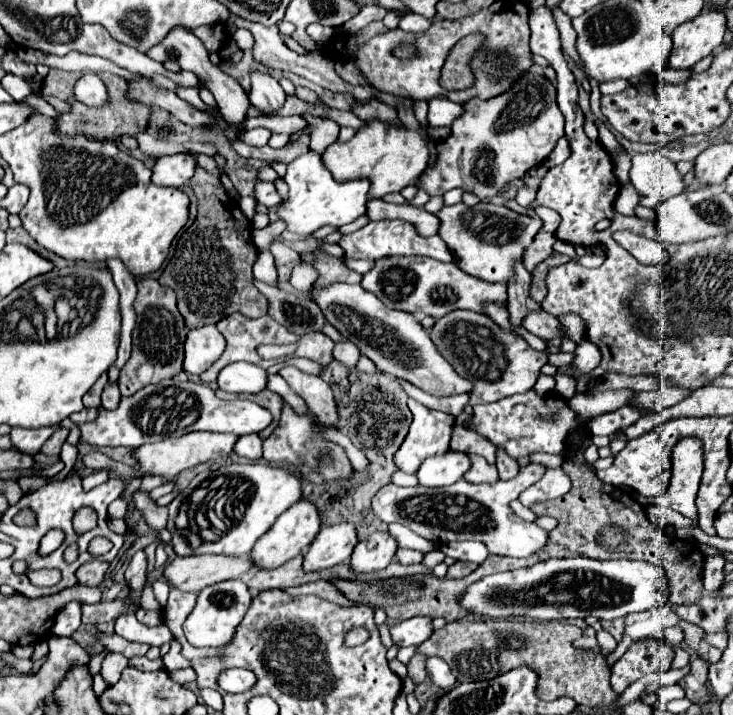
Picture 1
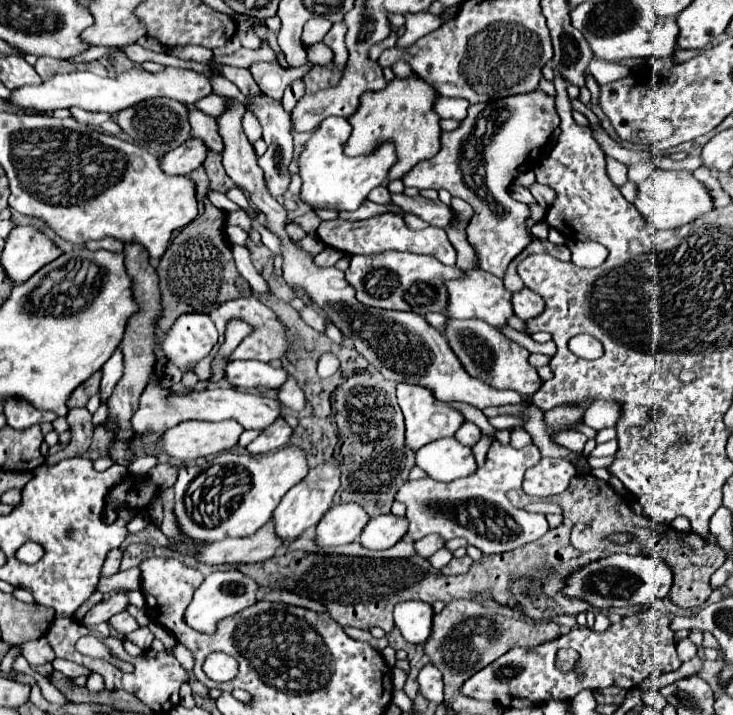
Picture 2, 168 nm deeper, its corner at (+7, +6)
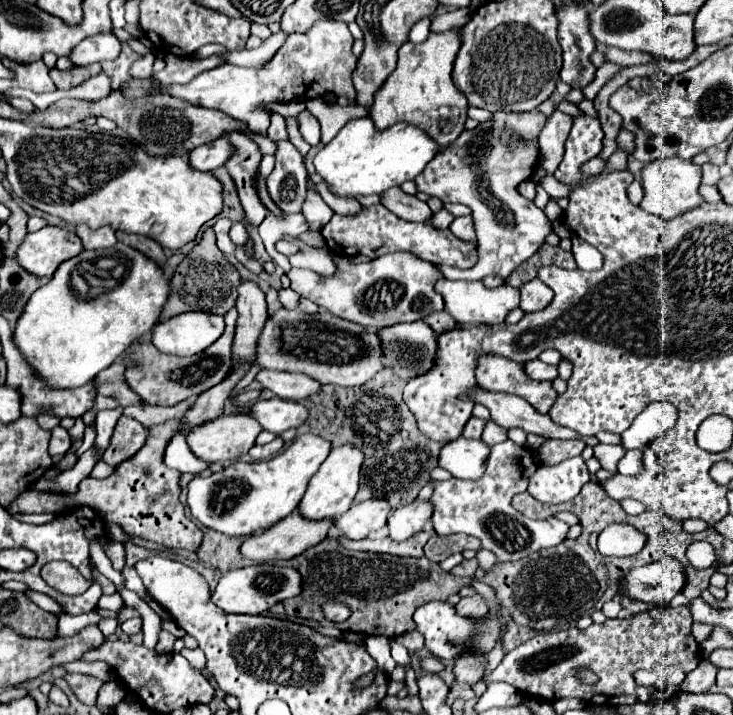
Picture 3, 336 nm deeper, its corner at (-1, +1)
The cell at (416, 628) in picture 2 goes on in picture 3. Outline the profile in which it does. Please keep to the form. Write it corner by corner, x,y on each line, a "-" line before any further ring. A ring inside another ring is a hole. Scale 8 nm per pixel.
430,601
424,607
416,609
414,623
416,623
416,631
420,631
424,635
428,651
432,655
436,655
438,659
452,661
458,653
464,653
468,647
476,647
478,651
488,653
494,647
494,643
500,639
502,631
506,629
508,615
502,613
502,621
494,619
492,615
488,615
488,619
484,619
482,625
476,625
476,621
472,621
472,619
464,619
464,617
456,615
456,609
450,603
446,603
446,601

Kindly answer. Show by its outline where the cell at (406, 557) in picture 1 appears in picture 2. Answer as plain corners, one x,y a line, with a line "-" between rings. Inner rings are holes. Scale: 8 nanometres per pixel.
430,534
430,536
424,536
424,538
420,538
418,542
414,542
414,548
416,548
416,552
418,552
420,556
430,558
436,550
444,548
444,544
446,544
446,540
444,540
442,536

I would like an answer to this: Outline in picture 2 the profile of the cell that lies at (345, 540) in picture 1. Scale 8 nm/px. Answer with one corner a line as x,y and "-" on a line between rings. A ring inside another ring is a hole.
356,502
332,506
316,526
316,542
320,546
350,544
360,536
368,520
370,516

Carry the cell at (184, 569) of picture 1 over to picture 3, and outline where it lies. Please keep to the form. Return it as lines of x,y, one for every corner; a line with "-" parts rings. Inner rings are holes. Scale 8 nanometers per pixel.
296,509
296,511
292,511
292,515
284,517
280,523
276,523
268,531
246,539
240,547
240,553
246,559
252,559
256,563
272,563
272,561
282,561
282,559
288,561
288,559
304,553
308,547
314,547
316,543
320,543
326,537
330,527
332,527
332,521
330,523
328,521
308,521

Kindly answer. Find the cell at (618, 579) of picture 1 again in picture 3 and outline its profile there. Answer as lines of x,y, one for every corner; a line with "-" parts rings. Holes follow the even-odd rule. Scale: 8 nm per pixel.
664,557
662,560
636,567
628,571
626,577
620,579
620,595
634,599
634,601
644,601
652,605
668,605
684,587
684,567
676,559

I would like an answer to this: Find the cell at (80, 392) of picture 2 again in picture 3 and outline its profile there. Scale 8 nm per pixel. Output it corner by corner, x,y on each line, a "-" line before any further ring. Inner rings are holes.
122,361
112,363
112,367
108,367
99,373
94,387
96,387
96,403
92,405
92,409
88,409
82,415
86,425
90,421
94,421
96,413
102,409
112,409
116,405
126,407
130,403
140,401
140,397
124,383
124,363

